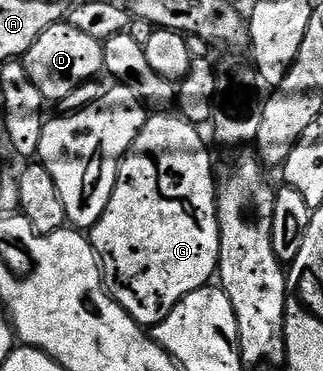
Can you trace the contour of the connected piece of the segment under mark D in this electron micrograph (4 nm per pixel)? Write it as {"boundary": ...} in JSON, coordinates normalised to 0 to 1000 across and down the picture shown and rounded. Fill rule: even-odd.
{"boundary":[[[214,59],[164,65],[99,113],[99,124],[80,137],[74,170],[87,189],[87,210],[99,210],[99,232],[124,243],[124,253],[149,275],[186,275],[223,253],[254,226],[294,213],[319,191],[316,143],[319,111],[282,102],[235,81]]]}

